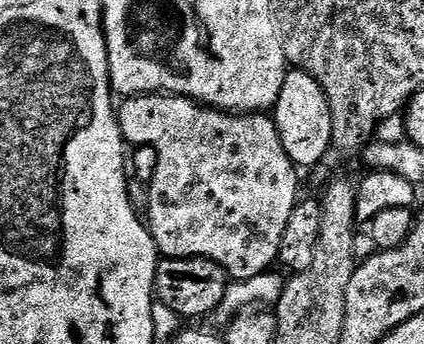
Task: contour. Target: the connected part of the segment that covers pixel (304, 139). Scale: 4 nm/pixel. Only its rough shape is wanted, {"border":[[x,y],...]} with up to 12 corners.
{"border":[[288,70],[273,108],[296,168],[332,150],[327,94],[308,71]]}

